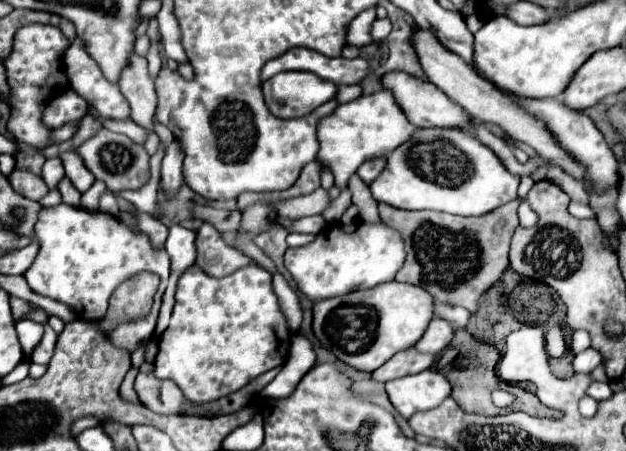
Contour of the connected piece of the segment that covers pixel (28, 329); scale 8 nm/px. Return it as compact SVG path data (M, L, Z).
M23 319L23 321L17 321L17 333L19 333L23 353L29 357L33 353L33 349L41 343L43 333L45 333L45 325L37 323L33 319Z

